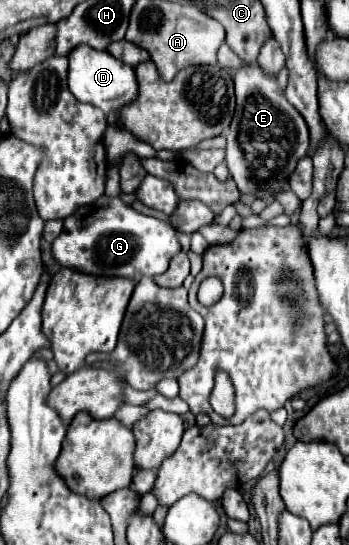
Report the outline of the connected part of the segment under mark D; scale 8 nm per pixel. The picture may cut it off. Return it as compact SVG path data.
M78 46L68 54L68 88L76 100L100 108L106 116L120 114L120 110L138 100L138 80L134 68L116 60L106 50L98 52L90 46Z

